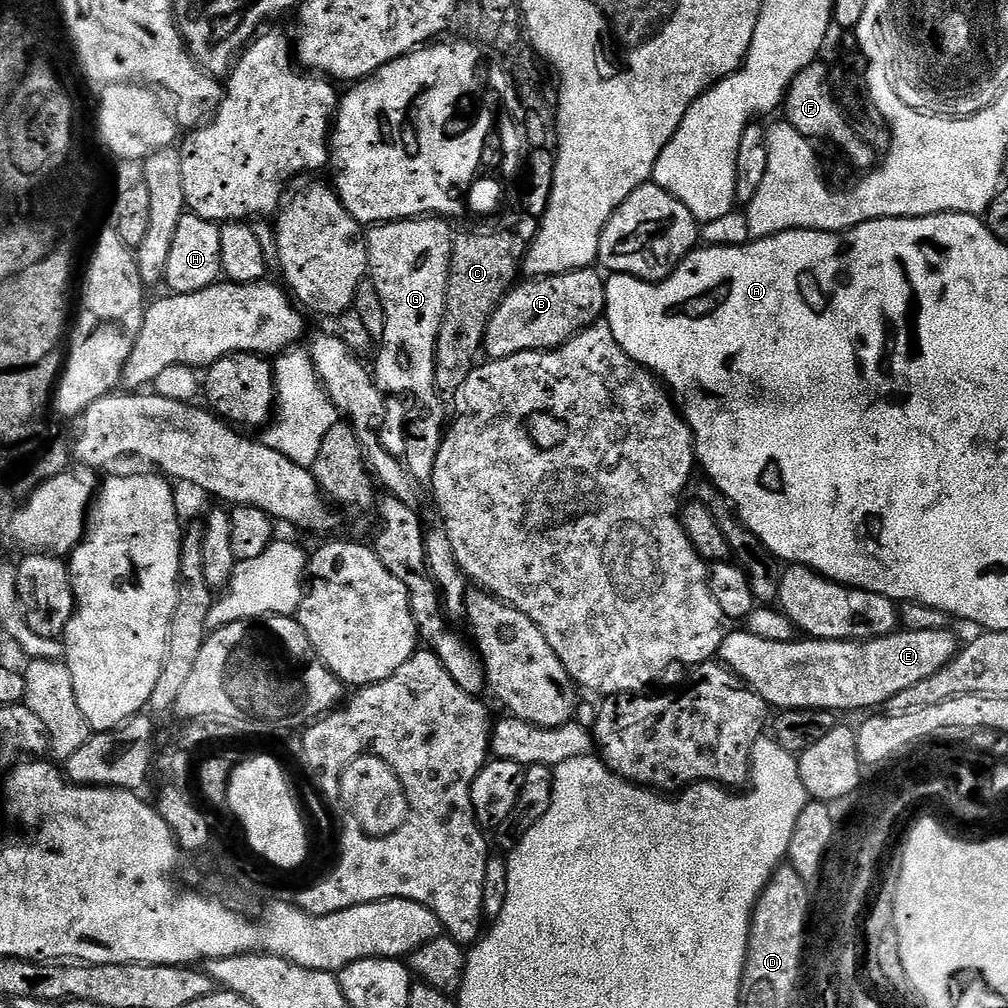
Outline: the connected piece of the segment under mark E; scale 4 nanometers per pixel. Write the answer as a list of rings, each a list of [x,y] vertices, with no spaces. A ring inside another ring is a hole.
[[[747,630],[729,631],[725,635],[718,656],[725,668],[735,672],[753,692],[757,692],[773,709],[820,709],[842,714],[842,712],[860,712],[863,708],[876,710],[887,705],[888,700],[902,690],[908,690],[918,682],[938,674],[956,656],[958,643],[952,630],[918,630],[905,632],[897,630],[888,636],[879,636],[877,640],[813,640],[811,638],[793,638],[786,642],[766,642],[758,634]]]

